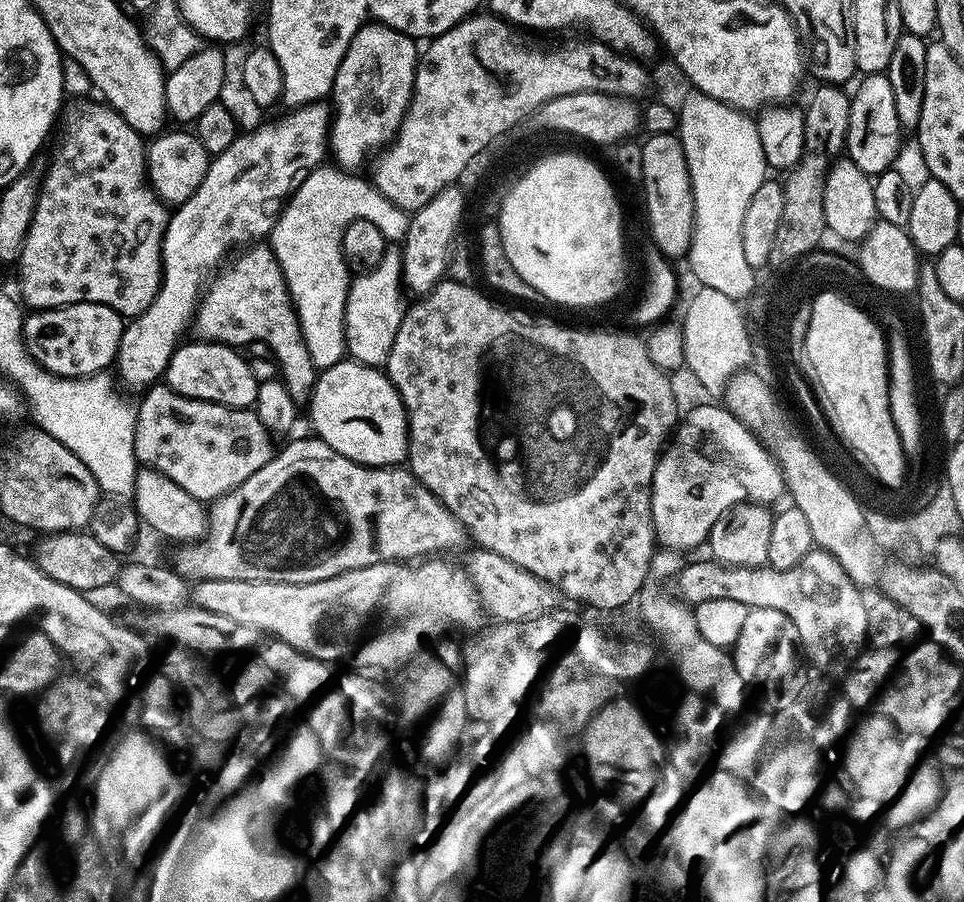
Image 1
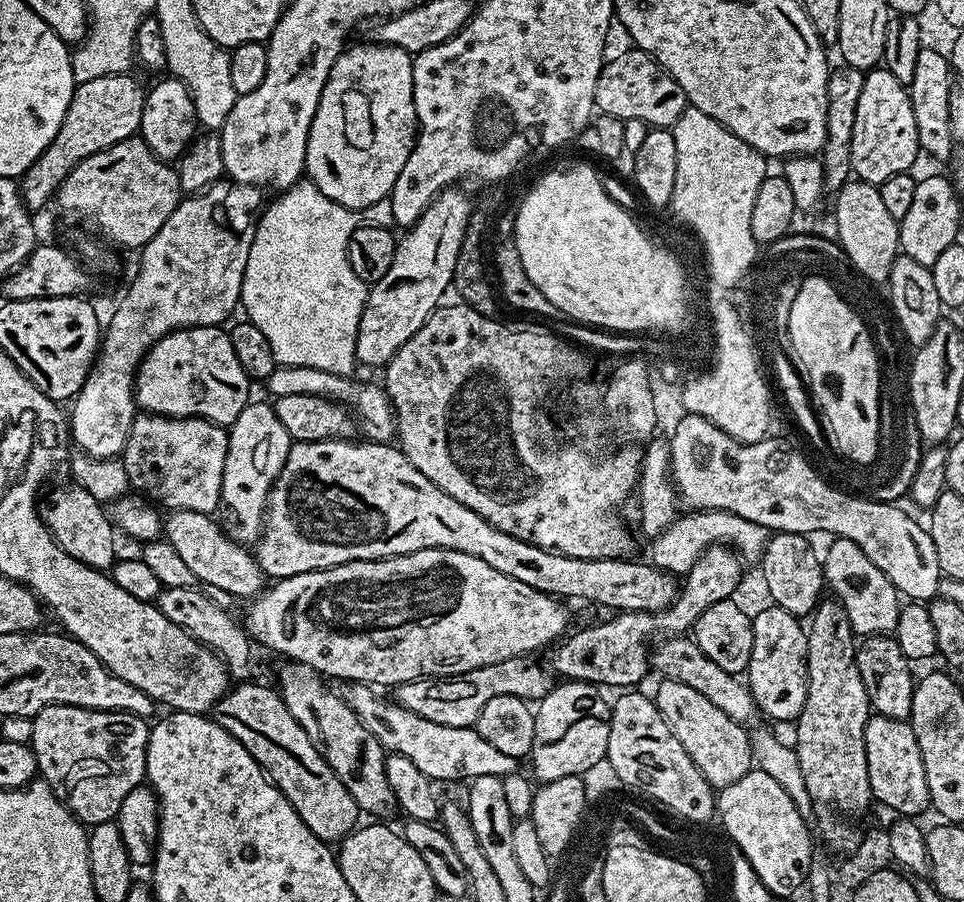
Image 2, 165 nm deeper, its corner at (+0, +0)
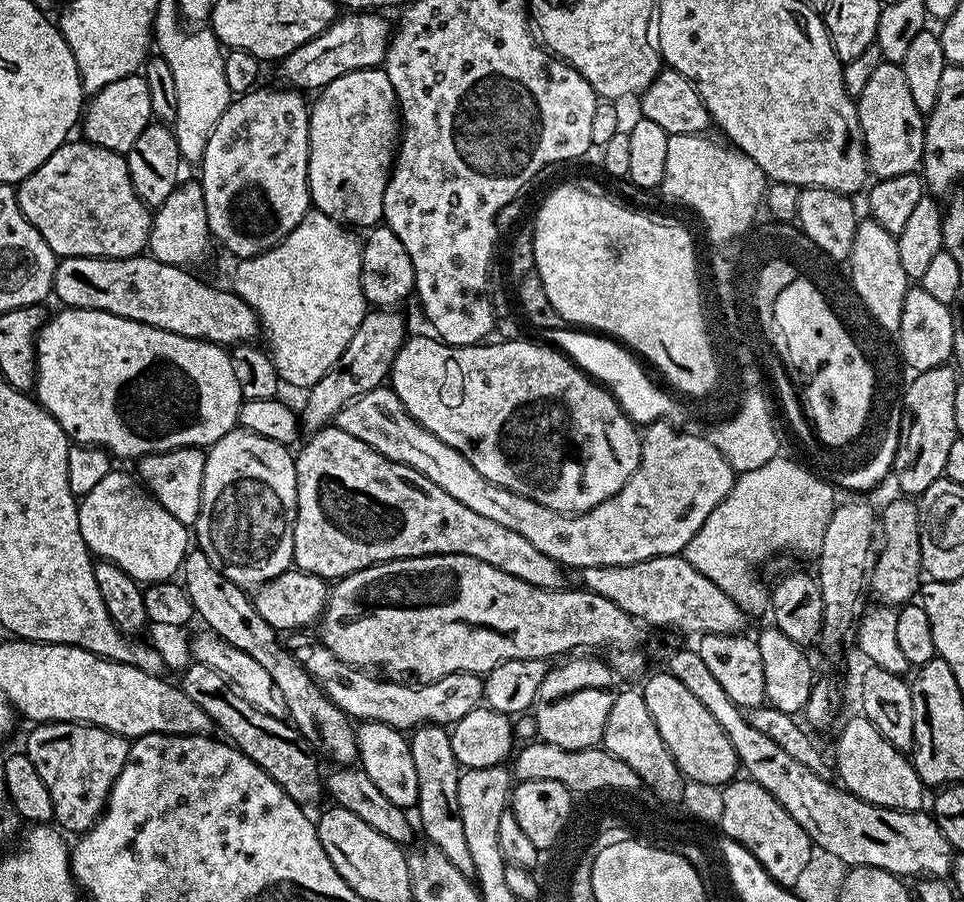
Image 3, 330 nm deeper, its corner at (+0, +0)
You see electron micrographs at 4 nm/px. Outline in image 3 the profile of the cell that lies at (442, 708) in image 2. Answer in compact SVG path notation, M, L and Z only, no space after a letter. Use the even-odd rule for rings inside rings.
M300 640L296 648L300 664L312 675L318 687L328 695L330 702L334 702L334 706L338 706L356 722L373 720L401 730L415 730L421 724L451 726L466 714L470 714L470 710L474 710L484 698L484 681L474 672L455 672L437 680L399 684L396 681L399 679L379 680L376 677L379 675L339 660L334 650L330 650L325 644L307 644L306 641Z

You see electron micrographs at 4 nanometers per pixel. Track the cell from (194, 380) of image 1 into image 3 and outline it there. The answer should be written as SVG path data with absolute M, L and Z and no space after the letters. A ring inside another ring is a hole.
M89 308L59 309L56 317L49 319L40 329L36 338L36 382L34 385L35 399L62 426L69 441L76 446L99 446L107 450L113 457L121 456L124 460L139 461L141 456L169 452L175 448L202 448L217 444L226 433L237 427L240 419L240 405L242 397L238 381L234 378L229 353L219 344L212 344L209 340L186 338L182 334L174 334L170 330L155 328L142 322L134 322L130 318L122 318L118 314L110 314L102 310Z

